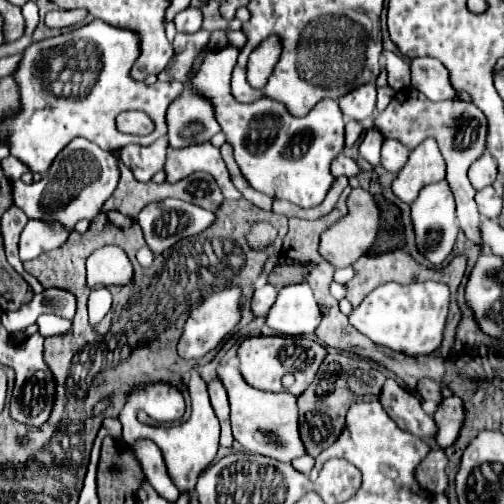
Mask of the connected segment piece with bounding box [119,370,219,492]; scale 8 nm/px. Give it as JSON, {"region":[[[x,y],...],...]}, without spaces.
{"region":[[[191,370],[191,380],[189,380],[189,392],[191,392],[191,402],[193,402],[193,410],[191,410],[191,418],[187,422],[181,422],[177,426],[149,426],[137,420],[137,414],[133,412],[133,408],[125,406],[121,411],[122,424],[122,441],[132,446],[140,438],[149,438],[153,440],[161,450],[163,450],[163,458],[169,470],[169,476],[173,478],[173,482],[177,484],[177,488],[181,492],[191,492],[195,488],[197,476],[203,468],[207,468],[217,450],[219,450],[219,420],[209,404],[209,396],[207,396],[207,384],[203,382],[203,378],[199,376],[197,370]]]}

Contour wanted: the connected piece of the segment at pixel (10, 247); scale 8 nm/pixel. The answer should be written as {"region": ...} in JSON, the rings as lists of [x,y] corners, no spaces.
{"region":[[[11,206],[5,214],[3,214],[3,220],[1,220],[1,234],[3,234],[3,240],[5,240],[5,252],[7,252],[7,260],[9,264],[31,284],[33,292],[39,294],[43,292],[43,286],[39,284],[39,280],[35,280],[35,276],[31,276],[29,272],[25,272],[21,260],[19,260],[19,252],[17,252],[17,242],[19,242],[19,234],[23,230],[23,226],[27,224],[27,216],[21,212],[21,208],[17,206]]]}

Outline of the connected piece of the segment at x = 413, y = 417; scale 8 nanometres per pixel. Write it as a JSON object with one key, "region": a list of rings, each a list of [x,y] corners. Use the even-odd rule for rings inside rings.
{"region":[[[389,378],[385,382],[381,402],[401,430],[419,438],[435,438],[435,420],[423,412],[421,400],[411,390]]]}

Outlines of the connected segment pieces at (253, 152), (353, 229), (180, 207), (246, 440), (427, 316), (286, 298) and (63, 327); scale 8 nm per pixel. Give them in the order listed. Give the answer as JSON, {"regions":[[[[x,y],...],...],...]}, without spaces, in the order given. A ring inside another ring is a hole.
{"regions":[[[[237,46],[209,54],[193,84],[213,102],[217,122],[235,150],[235,160],[243,176],[255,190],[271,198],[277,196],[303,208],[321,204],[335,182],[329,166],[345,148],[345,122],[339,104],[325,98],[303,118],[295,118],[285,104],[269,98],[241,104],[231,96],[231,72],[237,64],[237,56]]],[[[355,188],[351,192],[351,196],[347,198],[347,206],[349,206],[349,214],[345,218],[341,218],[335,226],[325,230],[321,236],[321,244],[319,244],[319,252],[335,268],[345,268],[345,266],[351,266],[355,260],[359,260],[359,256],[363,256],[373,246],[377,232],[379,232],[381,210],[377,208],[373,196],[367,190]]],[[[165,200],[163,206],[161,204],[145,206],[141,210],[141,214],[137,216],[137,222],[143,228],[143,236],[145,236],[147,246],[155,254],[161,254],[167,248],[171,248],[175,242],[179,242],[181,238],[189,238],[189,236],[195,236],[195,234],[207,230],[215,222],[215,218],[217,218],[215,212],[207,212],[205,208],[199,208],[195,204],[187,204],[183,200]]],[[[219,366],[217,376],[223,382],[229,402],[231,402],[231,426],[235,440],[251,454],[261,454],[275,458],[279,462],[291,464],[295,458],[305,456],[307,450],[299,436],[299,408],[297,396],[291,392],[263,392],[251,388],[241,372],[231,366]]],[[[427,280],[409,286],[389,282],[373,290],[361,302],[361,306],[357,306],[349,314],[349,320],[361,334],[371,338],[375,344],[403,352],[407,356],[429,356],[443,342],[443,330],[449,316],[449,296],[451,294],[447,290],[447,284],[443,282]]],[[[305,282],[281,288],[277,302],[267,316],[267,326],[281,336],[313,334],[319,322],[319,304],[311,292],[311,286]]],[[[43,314],[43,316],[39,316],[37,324],[39,324],[39,332],[47,338],[47,336],[63,336],[63,334],[67,334],[71,330],[73,320],[67,320],[67,318],[55,316],[55,314]]]]}

